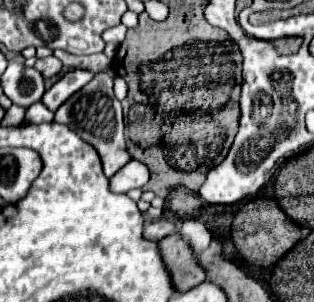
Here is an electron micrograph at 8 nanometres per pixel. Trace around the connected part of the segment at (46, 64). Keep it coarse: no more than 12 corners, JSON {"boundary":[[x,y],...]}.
{"boundary":[[55,56],[35,62],[43,78],[51,78],[61,70],[61,62]]}

